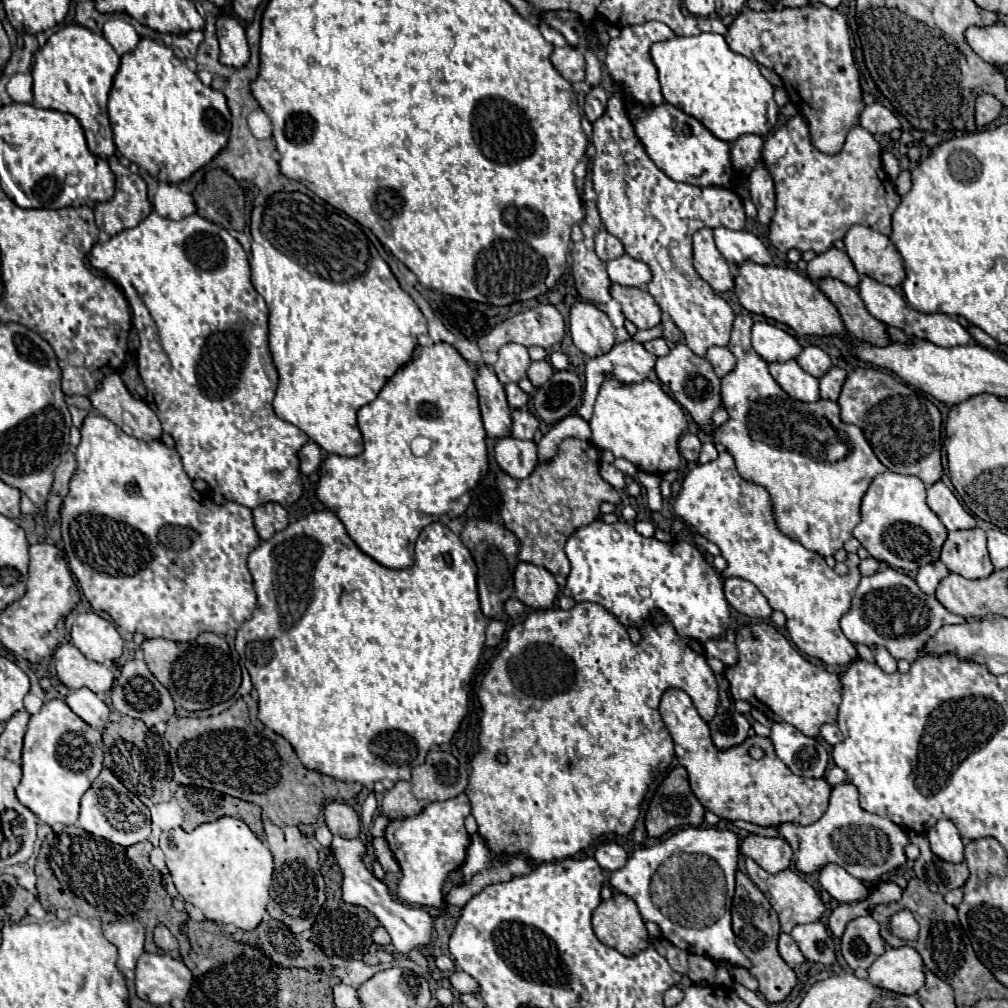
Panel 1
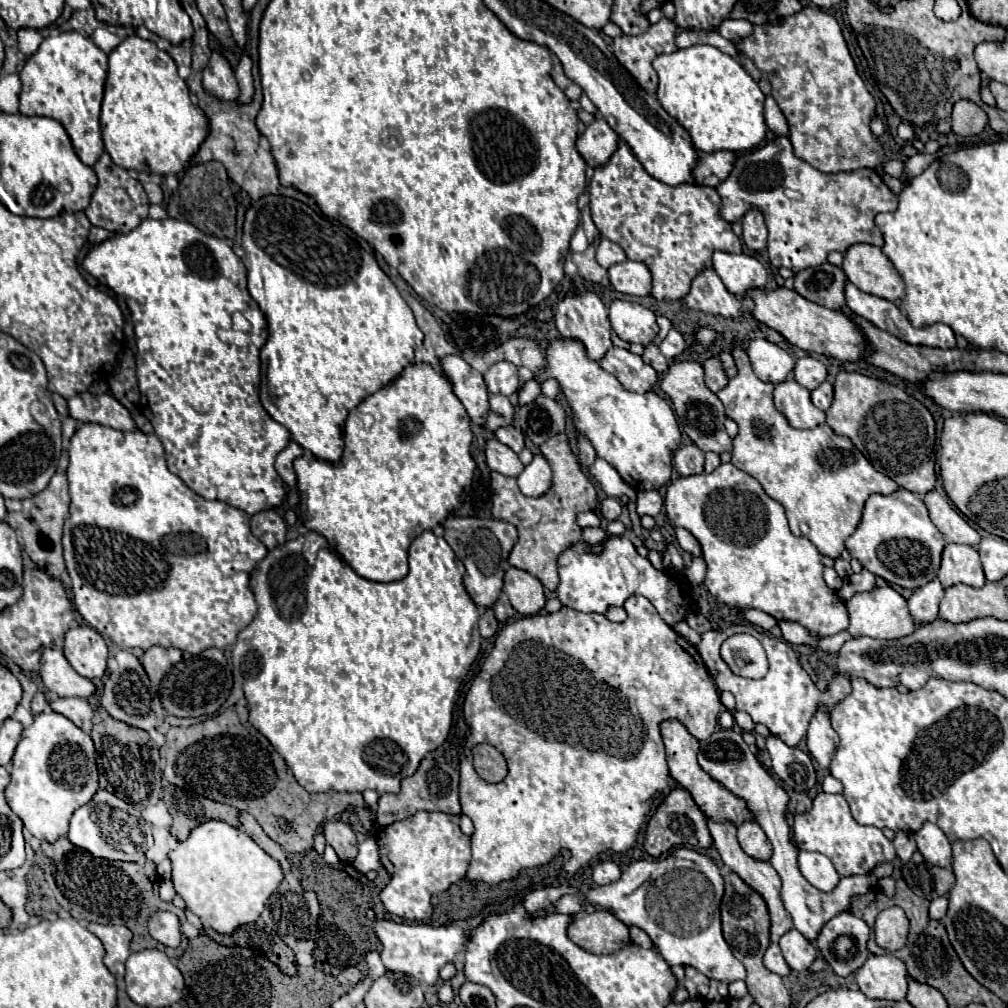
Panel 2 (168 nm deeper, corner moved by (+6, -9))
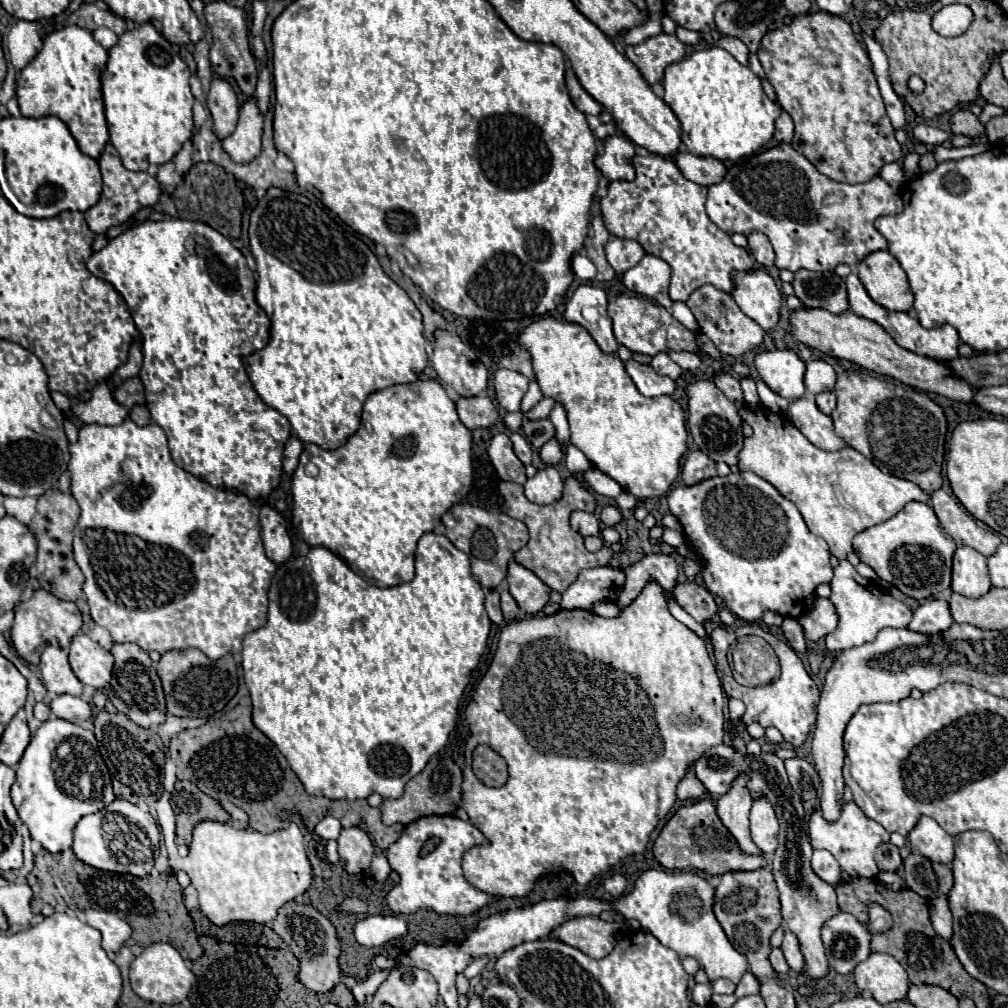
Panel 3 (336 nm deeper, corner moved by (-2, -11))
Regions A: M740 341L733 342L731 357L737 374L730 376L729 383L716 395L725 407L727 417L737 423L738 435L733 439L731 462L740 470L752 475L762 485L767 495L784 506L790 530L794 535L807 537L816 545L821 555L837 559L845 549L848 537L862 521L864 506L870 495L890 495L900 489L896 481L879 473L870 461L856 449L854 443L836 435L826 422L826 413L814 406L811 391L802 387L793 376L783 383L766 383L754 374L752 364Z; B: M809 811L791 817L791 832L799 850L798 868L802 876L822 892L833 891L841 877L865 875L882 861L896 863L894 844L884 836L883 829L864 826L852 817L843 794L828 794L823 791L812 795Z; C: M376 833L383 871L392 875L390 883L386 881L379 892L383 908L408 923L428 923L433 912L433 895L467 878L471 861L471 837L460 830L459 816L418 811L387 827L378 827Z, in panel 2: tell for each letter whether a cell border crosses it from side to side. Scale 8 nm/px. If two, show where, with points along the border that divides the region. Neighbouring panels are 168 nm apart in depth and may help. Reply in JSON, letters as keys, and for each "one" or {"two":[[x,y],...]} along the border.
{"A":{"two":[[775,385],[772,389],[772,402],[775,408],[795,428],[813,428],[824,422]]},"B":{"two":[[799,850],[821,852],[841,876]]},"C":"one"}

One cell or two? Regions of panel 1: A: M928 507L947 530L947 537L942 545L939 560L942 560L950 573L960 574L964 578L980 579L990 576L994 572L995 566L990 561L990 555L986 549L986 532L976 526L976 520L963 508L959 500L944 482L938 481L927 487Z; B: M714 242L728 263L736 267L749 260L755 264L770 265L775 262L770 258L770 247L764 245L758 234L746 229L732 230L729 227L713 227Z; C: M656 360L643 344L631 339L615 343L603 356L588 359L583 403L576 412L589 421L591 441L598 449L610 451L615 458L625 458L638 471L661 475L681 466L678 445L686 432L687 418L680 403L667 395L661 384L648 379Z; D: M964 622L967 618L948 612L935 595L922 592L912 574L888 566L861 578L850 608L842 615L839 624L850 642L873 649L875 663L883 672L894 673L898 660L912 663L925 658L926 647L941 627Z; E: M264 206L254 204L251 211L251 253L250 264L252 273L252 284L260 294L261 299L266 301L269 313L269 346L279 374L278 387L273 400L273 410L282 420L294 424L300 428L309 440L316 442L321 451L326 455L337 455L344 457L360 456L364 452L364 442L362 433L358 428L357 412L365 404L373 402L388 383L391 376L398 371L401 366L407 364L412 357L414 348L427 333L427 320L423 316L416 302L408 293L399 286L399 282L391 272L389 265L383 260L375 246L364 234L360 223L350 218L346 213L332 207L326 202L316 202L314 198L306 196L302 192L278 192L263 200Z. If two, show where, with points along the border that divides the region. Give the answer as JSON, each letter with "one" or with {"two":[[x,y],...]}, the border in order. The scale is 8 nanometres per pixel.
{"A":{"two":[[976,527],[961,529],[947,531]]},"B":"one","C":{"two":[[647,379],[624,383],[608,376],[595,397],[589,420]]},"D":{"two":[[872,648],[880,645],[896,661]]},"E":"one"}

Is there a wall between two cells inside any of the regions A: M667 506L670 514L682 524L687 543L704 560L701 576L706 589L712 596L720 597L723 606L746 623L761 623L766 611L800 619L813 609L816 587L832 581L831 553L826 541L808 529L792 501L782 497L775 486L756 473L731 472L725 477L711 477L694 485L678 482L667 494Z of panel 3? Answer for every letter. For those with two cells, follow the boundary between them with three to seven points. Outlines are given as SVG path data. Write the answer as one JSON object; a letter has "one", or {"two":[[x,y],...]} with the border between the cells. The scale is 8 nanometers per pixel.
{"A":"one"}

